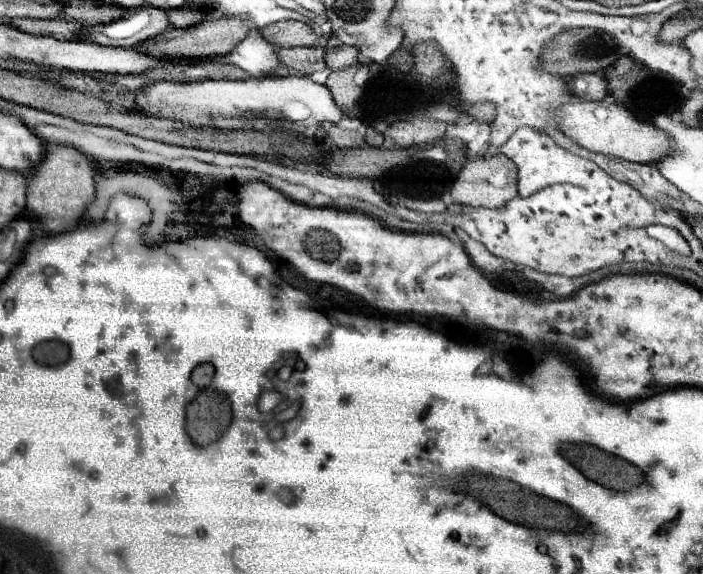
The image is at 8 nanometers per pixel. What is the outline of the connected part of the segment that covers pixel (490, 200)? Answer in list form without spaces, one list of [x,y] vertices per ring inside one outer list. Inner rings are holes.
[[[496,153],[492,157],[470,157],[450,189],[452,199],[460,205],[470,205],[470,207],[490,207],[490,209],[502,207],[518,195],[516,171],[518,171],[516,165],[502,153]]]

